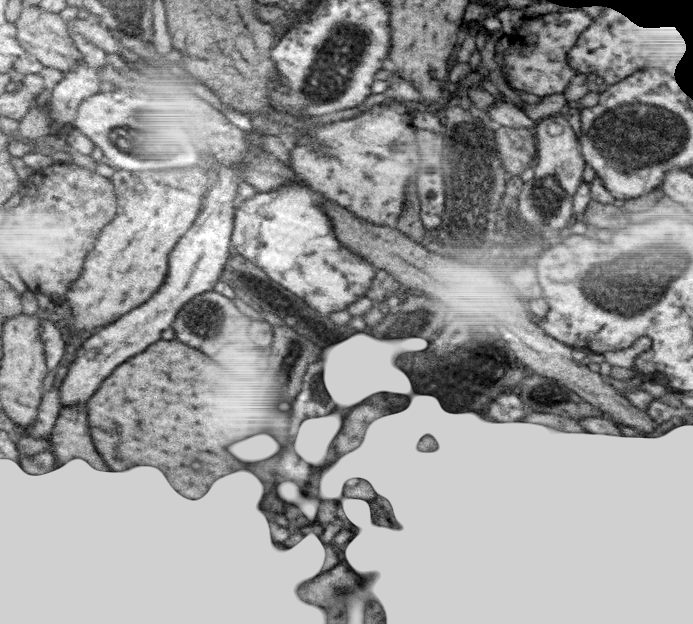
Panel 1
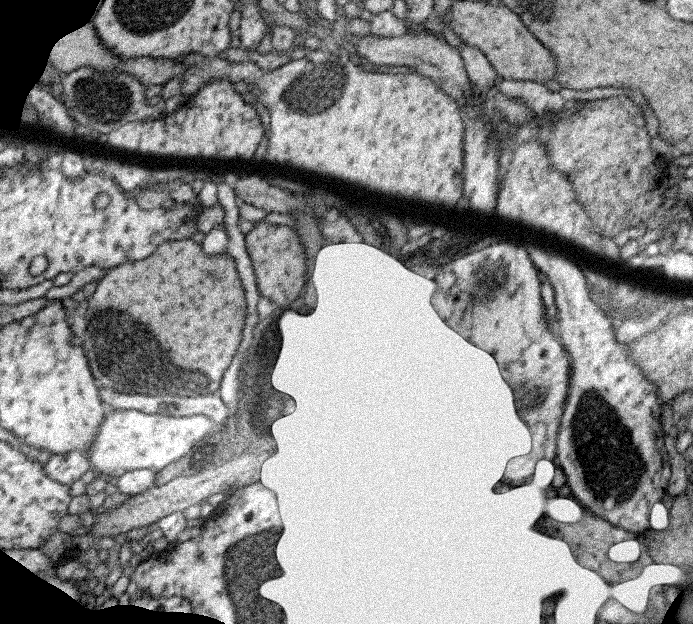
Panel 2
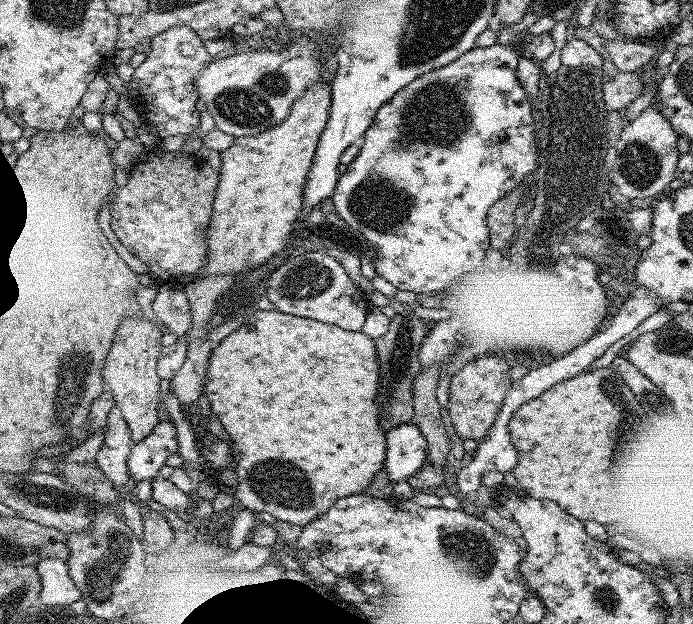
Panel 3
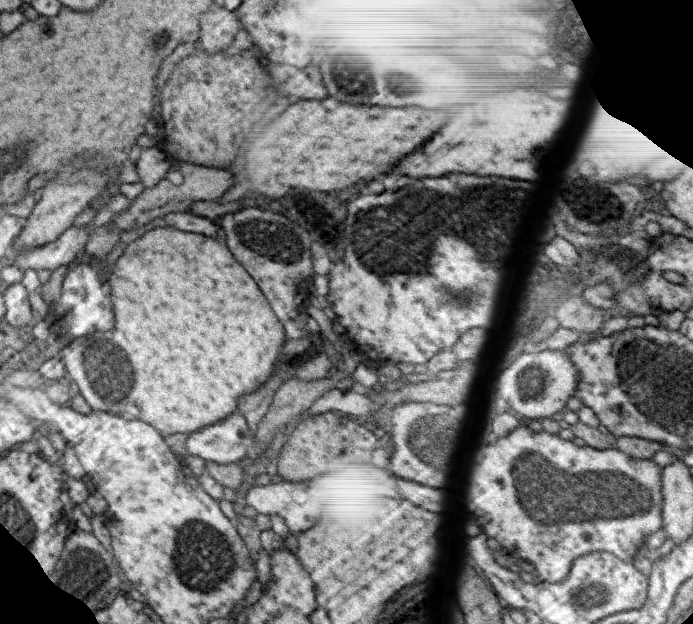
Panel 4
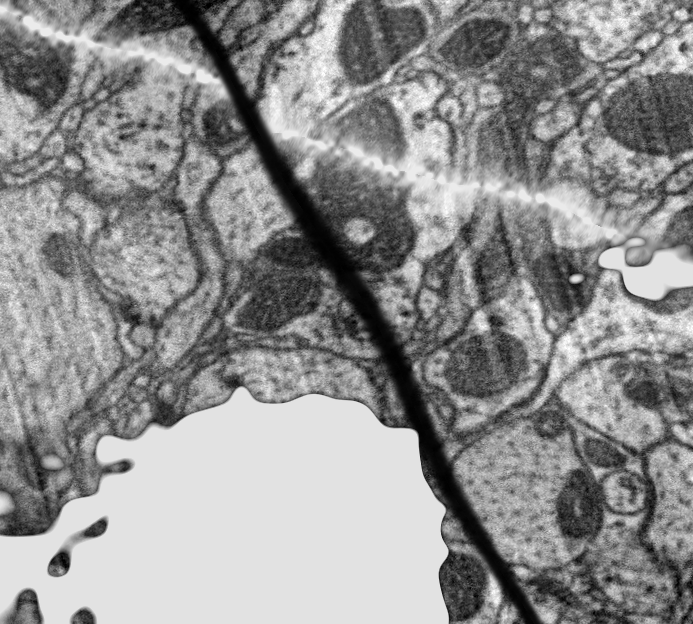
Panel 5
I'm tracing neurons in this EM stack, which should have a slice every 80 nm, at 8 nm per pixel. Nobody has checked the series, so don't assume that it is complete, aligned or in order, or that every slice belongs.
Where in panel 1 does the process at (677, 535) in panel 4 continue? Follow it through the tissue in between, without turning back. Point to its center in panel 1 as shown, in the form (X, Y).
(680, 186)

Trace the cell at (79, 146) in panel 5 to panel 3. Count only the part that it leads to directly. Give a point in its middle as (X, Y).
(161, 93)

